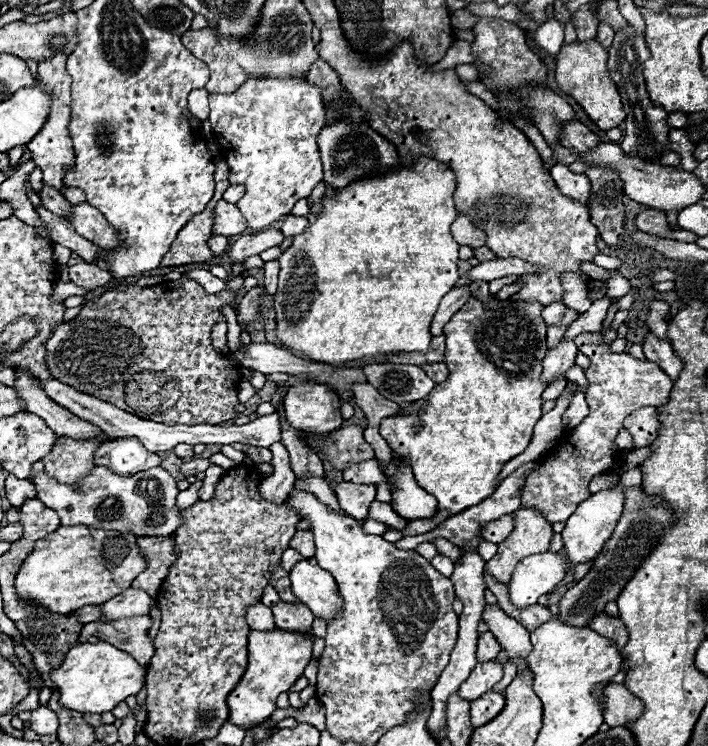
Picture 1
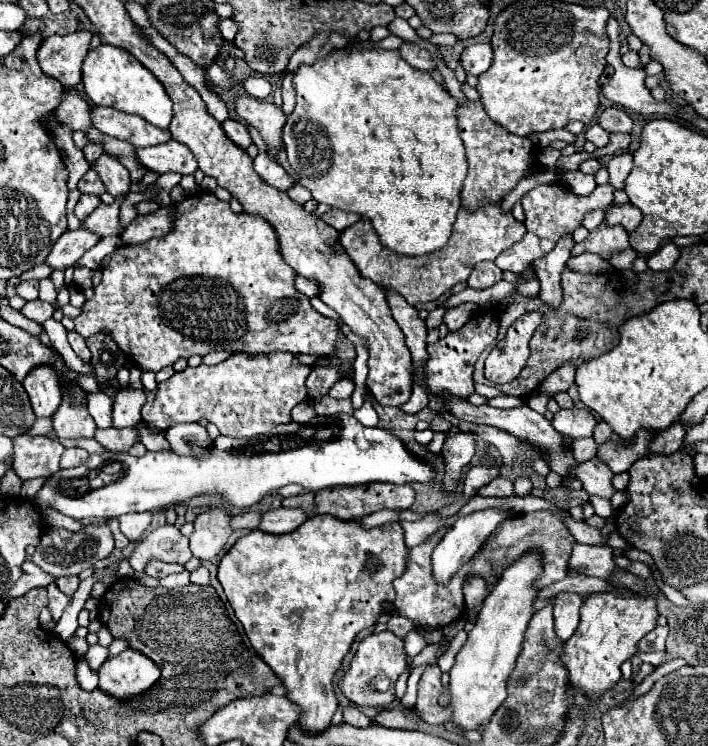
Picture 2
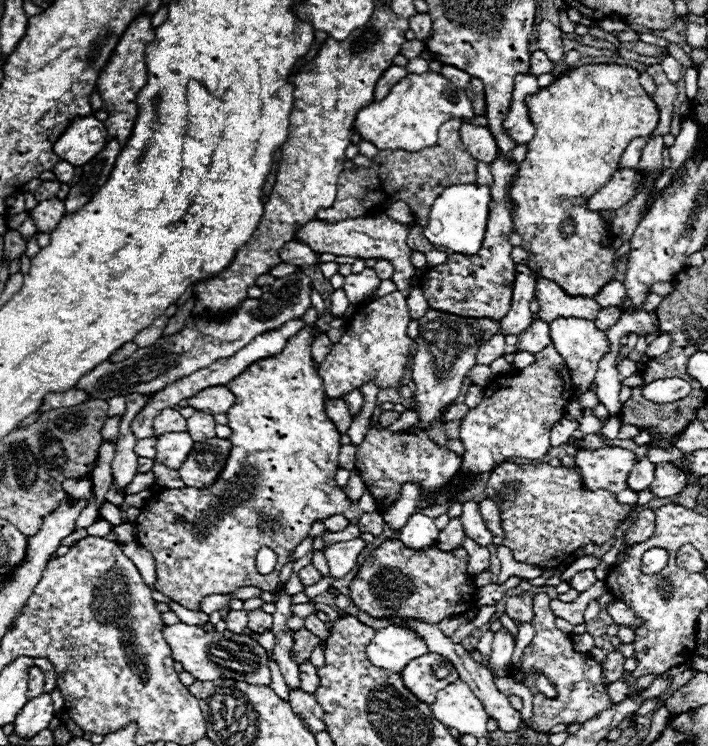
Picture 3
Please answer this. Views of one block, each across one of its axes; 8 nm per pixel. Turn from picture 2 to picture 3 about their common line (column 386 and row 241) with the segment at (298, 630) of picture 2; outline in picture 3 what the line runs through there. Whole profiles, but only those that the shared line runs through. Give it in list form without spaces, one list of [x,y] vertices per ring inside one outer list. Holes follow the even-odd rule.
[[[586,64],[566,70],[548,88],[538,90],[526,100],[536,136],[528,142],[526,158],[518,166],[518,174],[510,186],[510,198],[514,202],[514,230],[524,238],[522,248],[528,252],[526,266],[542,278],[556,282],[570,296],[592,298],[606,282],[614,280],[616,274],[614,250],[606,244],[610,238],[608,224],[602,220],[600,212],[588,212],[584,202],[618,170],[620,156],[628,142],[636,136],[650,136],[658,126],[660,110],[640,86],[638,76],[640,72],[630,66]]]

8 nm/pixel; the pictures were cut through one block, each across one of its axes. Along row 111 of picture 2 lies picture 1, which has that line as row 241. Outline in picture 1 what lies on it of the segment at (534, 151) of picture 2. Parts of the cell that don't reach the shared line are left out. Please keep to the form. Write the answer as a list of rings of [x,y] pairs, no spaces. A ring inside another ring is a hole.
[[[458,216],[452,224],[452,236],[458,244],[470,246],[470,248],[480,248],[484,246],[484,232],[468,220],[468,216]]]

